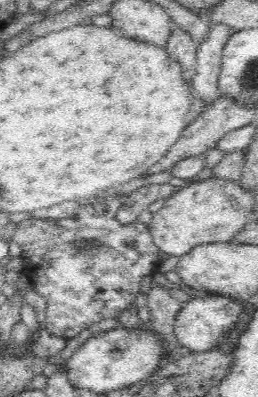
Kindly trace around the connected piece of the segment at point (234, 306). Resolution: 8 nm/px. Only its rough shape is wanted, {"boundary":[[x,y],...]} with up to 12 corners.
{"boundary":[[222,295],[182,304],[179,348],[215,349],[233,333],[242,302]]}

